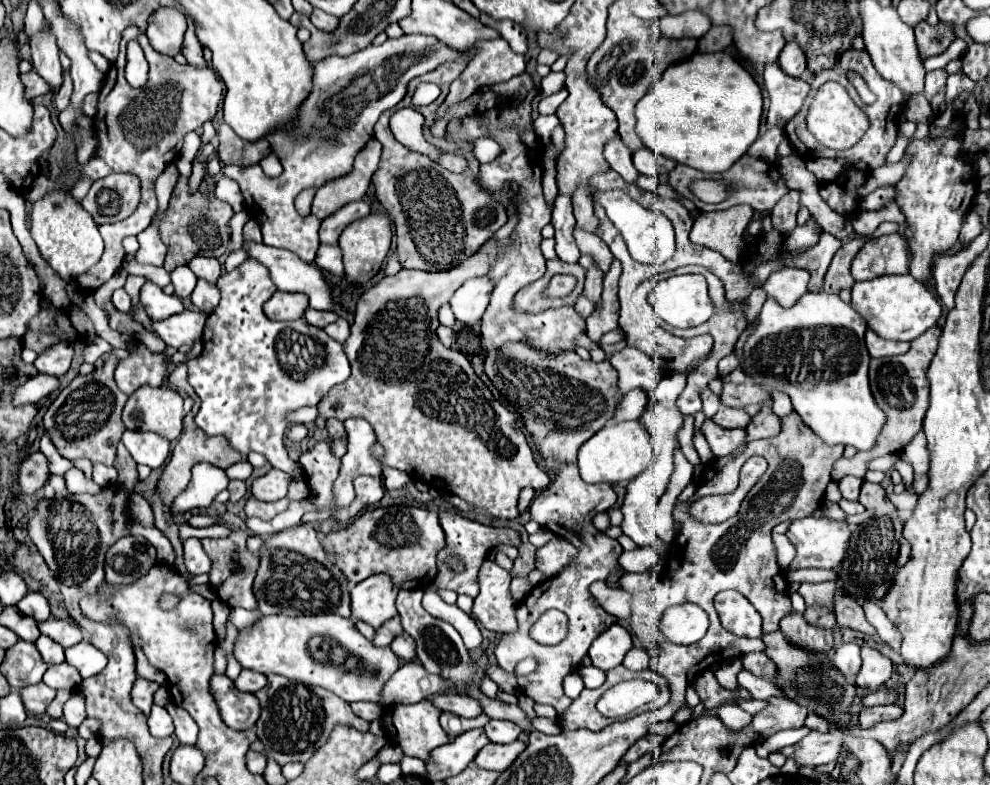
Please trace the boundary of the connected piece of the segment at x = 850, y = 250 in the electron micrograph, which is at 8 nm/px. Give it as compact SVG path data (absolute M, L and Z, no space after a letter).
M850 240L846 242L838 254L834 254L834 260L826 272L826 278L824 278L824 290L830 292L830 294L838 294L840 290L844 288L852 288L854 284L854 278L850 274L850 262L852 258L856 256L856 252L864 246L864 240Z

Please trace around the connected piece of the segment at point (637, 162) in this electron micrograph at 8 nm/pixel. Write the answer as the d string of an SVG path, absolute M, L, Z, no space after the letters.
M644 146L642 150L634 152L632 160L634 160L634 166L640 174L646 174L646 176L652 176L652 178L658 176L658 156L650 148Z

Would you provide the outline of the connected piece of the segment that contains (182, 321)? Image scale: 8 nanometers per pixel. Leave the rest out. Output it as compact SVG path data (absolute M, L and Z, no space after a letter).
M184 310L176 316L170 316L166 320L154 322L154 330L158 336L166 342L166 346L180 348L180 346L192 346L196 340L202 338L202 328L206 322L206 314L198 310Z

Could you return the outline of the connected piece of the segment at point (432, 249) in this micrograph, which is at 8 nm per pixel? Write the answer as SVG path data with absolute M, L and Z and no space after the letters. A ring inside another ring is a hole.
M386 110L374 126L374 136L382 144L382 158L378 170L374 172L372 182L376 184L376 196L380 204L394 218L396 236L398 236L398 260L404 268L416 270L448 270L468 256L476 254L478 248L494 236L494 232L506 224L506 210L486 194L480 194L482 188L476 186L474 176L478 174L480 162L472 156L472 142L464 148L468 158L468 170L462 174L452 174L442 168L438 162L430 160L420 152L412 152L400 144L388 126L388 120L394 112ZM482 204L482 214L480 214Z

